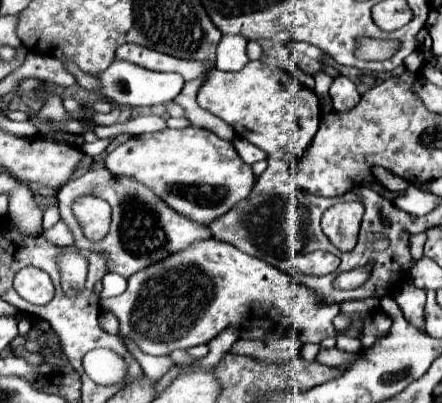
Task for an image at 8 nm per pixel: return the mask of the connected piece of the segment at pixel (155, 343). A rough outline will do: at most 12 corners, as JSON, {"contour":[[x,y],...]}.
{"contour":[[214,236],[104,298],[146,354],[226,326],[343,334],[340,306]]}

